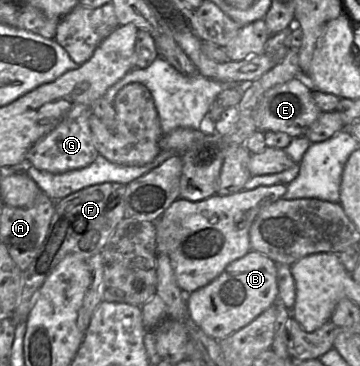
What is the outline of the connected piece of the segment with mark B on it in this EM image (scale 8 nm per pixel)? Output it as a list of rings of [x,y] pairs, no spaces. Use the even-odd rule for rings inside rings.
[[[250,250],[245,256],[233,261],[208,285],[187,294],[187,307],[191,319],[208,336],[220,341],[242,329],[272,306],[278,299],[278,265],[266,255]]]

